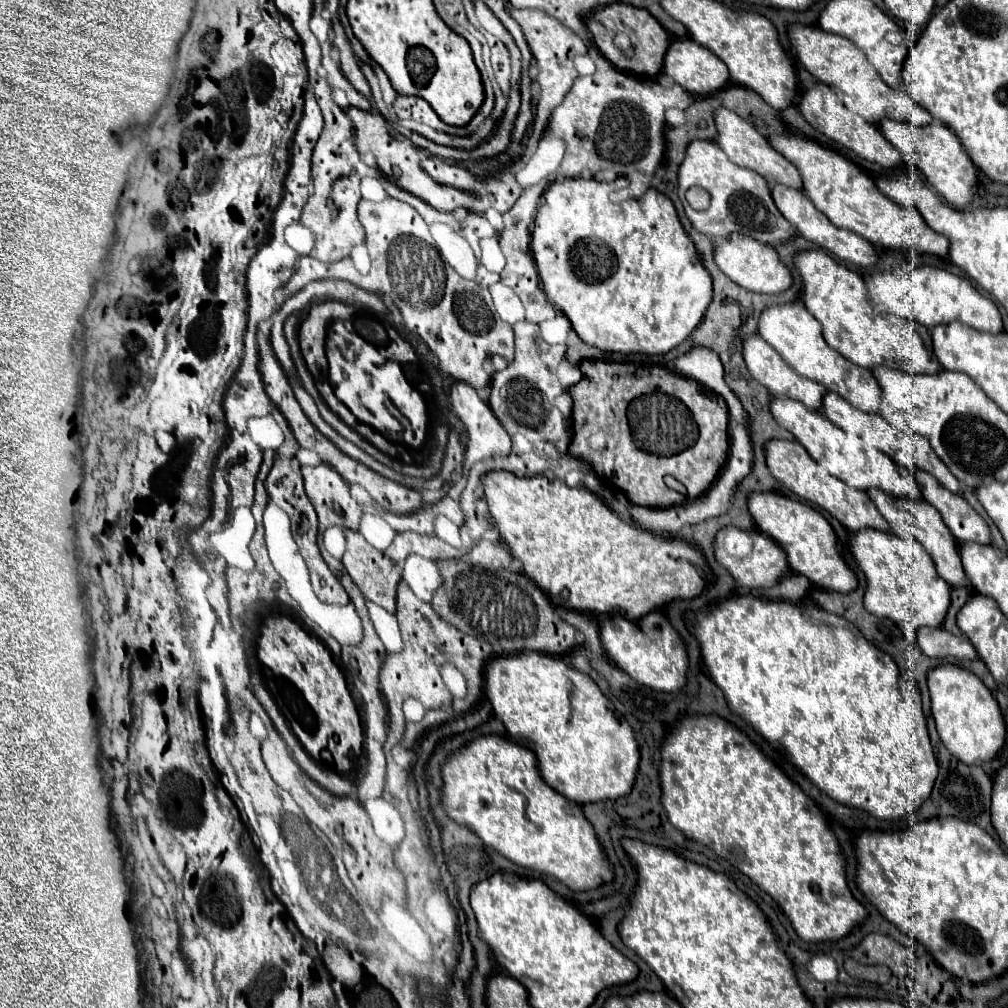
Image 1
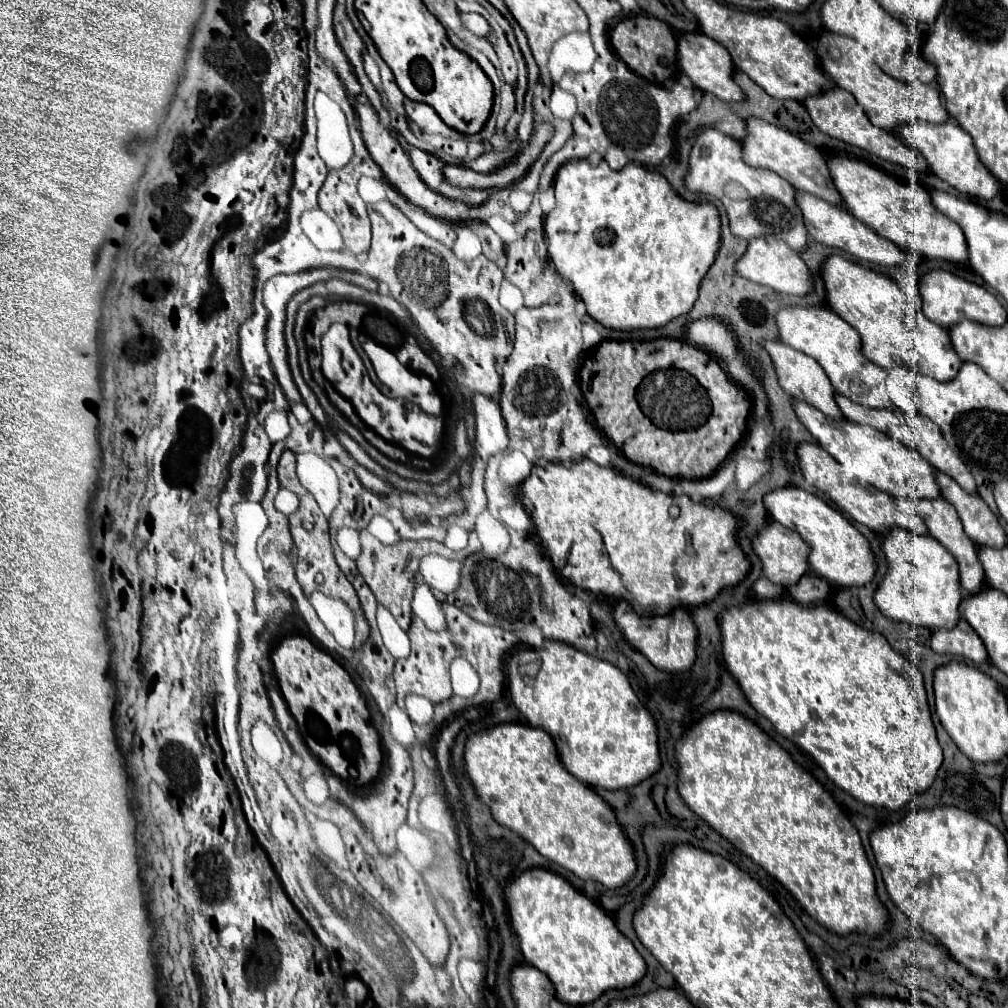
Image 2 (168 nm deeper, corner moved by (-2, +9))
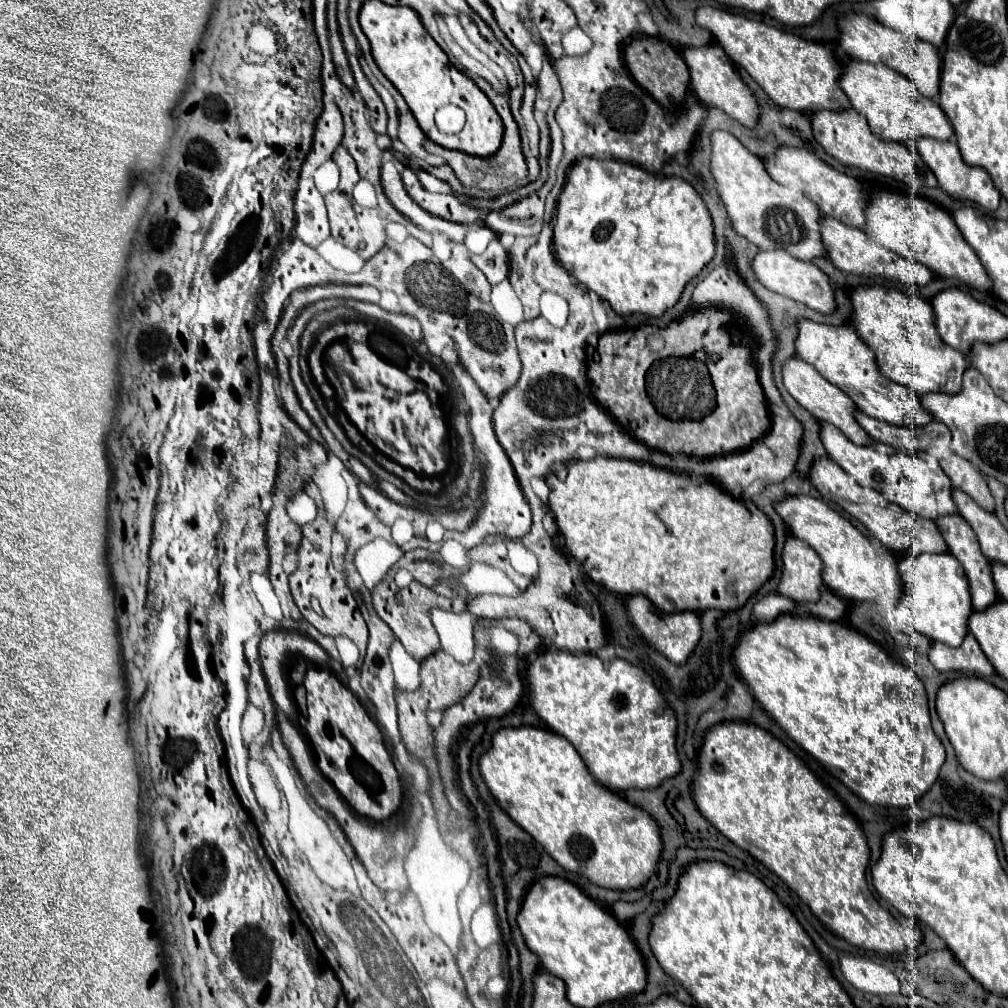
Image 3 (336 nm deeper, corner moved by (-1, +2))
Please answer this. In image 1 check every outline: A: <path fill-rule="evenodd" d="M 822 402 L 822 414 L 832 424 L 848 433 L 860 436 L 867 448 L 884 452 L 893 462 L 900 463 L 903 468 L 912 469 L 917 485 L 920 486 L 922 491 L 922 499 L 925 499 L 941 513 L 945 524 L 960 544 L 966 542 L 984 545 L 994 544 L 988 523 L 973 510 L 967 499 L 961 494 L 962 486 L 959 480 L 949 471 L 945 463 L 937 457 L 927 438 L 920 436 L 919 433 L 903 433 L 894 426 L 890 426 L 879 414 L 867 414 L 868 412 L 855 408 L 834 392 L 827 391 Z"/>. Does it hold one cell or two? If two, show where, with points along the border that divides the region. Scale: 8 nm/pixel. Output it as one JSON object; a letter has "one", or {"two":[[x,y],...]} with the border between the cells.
{"A":{"two":[[912,469],[924,469],[944,487],[960,494]]}}

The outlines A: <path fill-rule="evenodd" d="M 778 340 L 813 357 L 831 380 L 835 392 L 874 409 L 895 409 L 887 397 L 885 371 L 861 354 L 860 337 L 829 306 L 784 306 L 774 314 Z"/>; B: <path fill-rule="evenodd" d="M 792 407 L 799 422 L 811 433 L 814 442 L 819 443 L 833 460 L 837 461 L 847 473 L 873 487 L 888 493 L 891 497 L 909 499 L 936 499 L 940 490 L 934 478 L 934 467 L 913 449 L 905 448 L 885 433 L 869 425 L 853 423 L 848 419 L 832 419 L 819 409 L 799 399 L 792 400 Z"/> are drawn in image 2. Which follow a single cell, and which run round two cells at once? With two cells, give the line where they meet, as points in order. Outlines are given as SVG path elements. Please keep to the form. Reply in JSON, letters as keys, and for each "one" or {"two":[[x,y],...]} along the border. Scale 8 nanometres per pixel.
{"A":"one","B":"one"}

